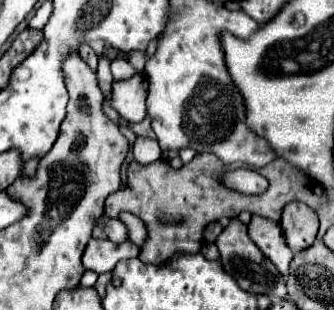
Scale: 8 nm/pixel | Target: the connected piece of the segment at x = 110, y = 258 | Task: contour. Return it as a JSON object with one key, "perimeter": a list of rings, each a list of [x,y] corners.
{"perimeter":[[[92,238],[84,250],[82,264],[86,270],[92,270],[96,274],[106,274],[112,272],[120,260],[136,258],[139,252],[139,247],[134,243],[114,244],[114,242]]]}

